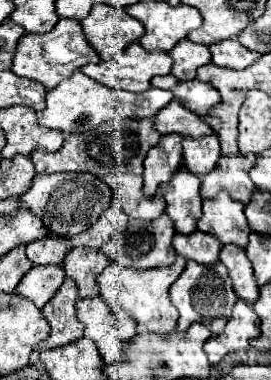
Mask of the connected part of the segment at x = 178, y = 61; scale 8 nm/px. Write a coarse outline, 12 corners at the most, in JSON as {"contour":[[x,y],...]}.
{"contour":[[189,39],[171,51],[171,73],[179,81],[211,61],[209,47]]}

